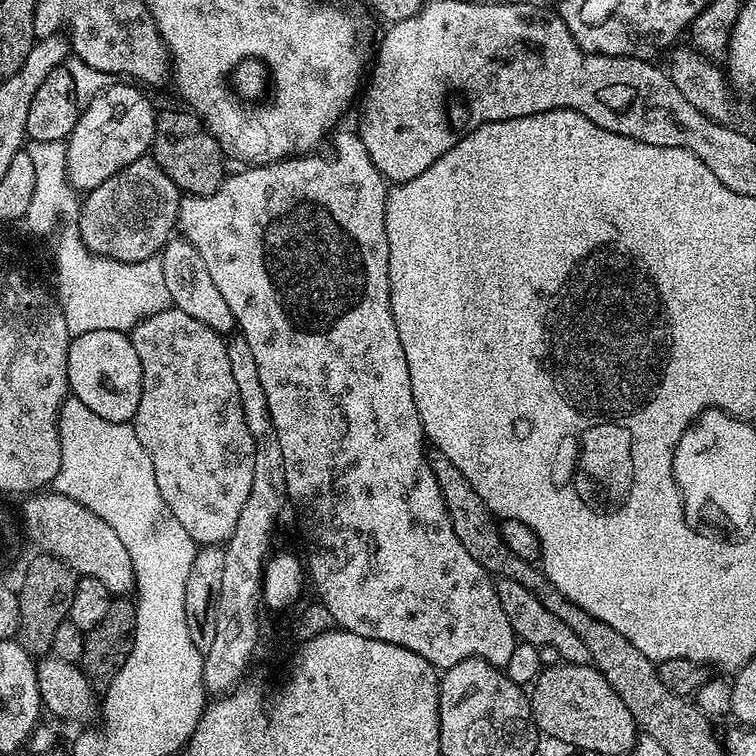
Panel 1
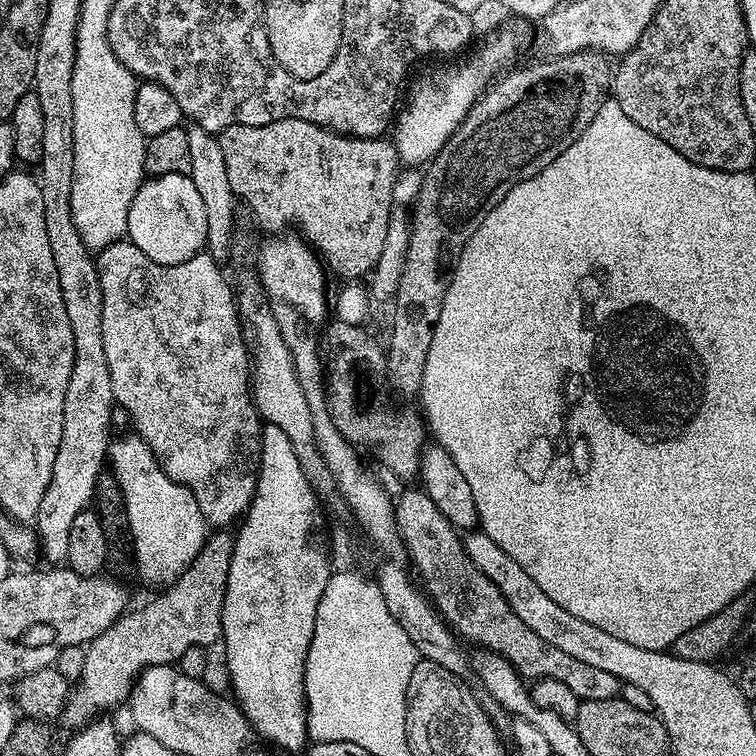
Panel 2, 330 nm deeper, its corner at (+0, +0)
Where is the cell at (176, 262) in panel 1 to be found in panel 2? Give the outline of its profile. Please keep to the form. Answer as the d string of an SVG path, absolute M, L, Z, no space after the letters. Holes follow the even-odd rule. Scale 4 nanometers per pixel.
M166 174L147 179L131 200L127 237L152 262L181 265L206 246L206 208L188 175Z

